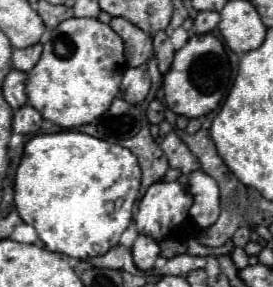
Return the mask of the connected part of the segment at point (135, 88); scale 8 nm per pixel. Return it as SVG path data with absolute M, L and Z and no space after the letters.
M146 67L126 69L126 73L122 77L120 91L122 91L124 101L128 101L132 105L142 103L150 91L150 75L148 75Z

